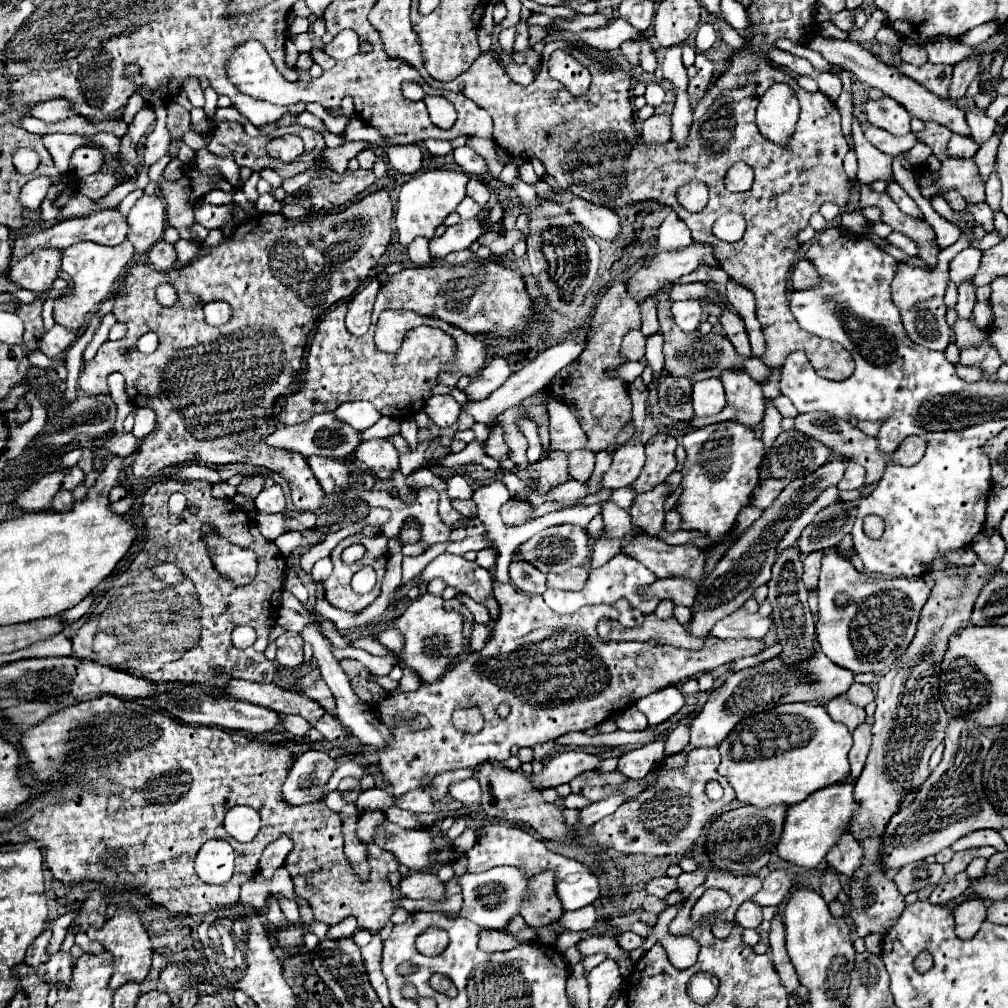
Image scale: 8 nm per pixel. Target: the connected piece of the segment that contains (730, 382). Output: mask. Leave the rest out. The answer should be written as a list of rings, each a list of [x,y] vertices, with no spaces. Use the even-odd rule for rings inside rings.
[[[725,369],[721,373],[721,381],[727,393],[727,405],[721,413],[705,419],[693,419],[691,427],[705,427],[709,423],[719,423],[727,419],[741,421],[743,425],[757,427],[763,419],[765,397],[761,391],[761,383],[753,381],[751,375],[743,369]]]

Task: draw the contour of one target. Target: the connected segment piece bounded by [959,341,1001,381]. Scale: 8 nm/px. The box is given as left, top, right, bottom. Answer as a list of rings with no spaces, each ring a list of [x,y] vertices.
[[[983,341],[979,347],[963,349],[961,351],[961,365],[965,367],[977,367],[983,373],[983,381],[991,379],[991,375],[1001,367],[1001,359],[997,357],[997,351],[989,345],[989,341]]]

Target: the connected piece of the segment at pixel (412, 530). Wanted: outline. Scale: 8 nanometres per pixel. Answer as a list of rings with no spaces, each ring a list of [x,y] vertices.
[[[417,519],[403,523],[403,527],[399,529],[399,539],[403,545],[417,545],[421,543],[421,525]]]

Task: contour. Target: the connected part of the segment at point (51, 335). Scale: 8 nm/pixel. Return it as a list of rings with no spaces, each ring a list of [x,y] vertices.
[[[55,323],[53,329],[45,331],[43,337],[39,339],[39,349],[43,355],[55,359],[59,353],[63,353],[71,347],[71,343],[79,337],[79,333],[81,333],[81,329],[73,331],[73,329],[67,329],[67,327]]]

